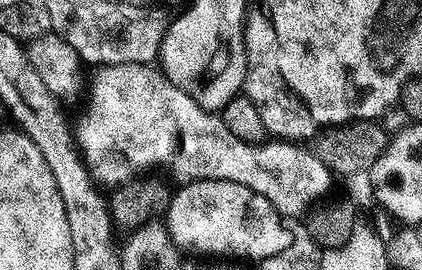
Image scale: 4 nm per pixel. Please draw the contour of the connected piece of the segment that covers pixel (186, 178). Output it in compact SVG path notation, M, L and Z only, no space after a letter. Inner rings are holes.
M103 64L96 69L97 72L93 76L93 81L89 84L89 112L85 112L81 116L81 120L85 124L89 124L82 130L81 136L79 132L79 144L83 152L85 167L89 169L94 181L102 182L109 187L109 190L116 190L122 184L128 184L130 181L144 177L152 168L162 168L170 181L177 180L178 185L189 184L193 180L226 180L227 182L239 182L243 186L247 186L251 190L255 190L255 194L263 194L267 198L267 202L271 202L271 206L275 206L275 210L283 218L289 216L297 216L301 211L304 213L312 200L317 200L329 188L329 179L331 173L327 166L323 166L323 162L319 162L319 158L315 158L315 154L305 146L297 142L262 142L259 144L248 144L239 138L235 138L235 134L231 134L231 130L227 130L227 126L221 121L220 115L205 111L193 101L190 96L183 94L183 90L179 90L179 86L175 86L166 78L160 67L153 64ZM101 124L105 124L105 148L101 148Z

